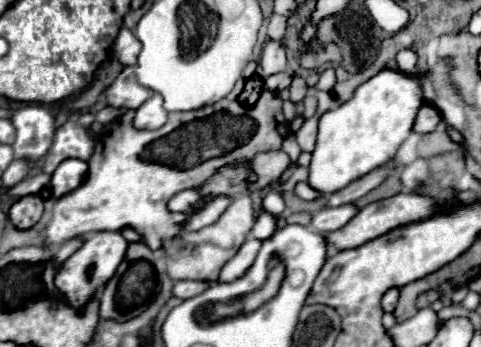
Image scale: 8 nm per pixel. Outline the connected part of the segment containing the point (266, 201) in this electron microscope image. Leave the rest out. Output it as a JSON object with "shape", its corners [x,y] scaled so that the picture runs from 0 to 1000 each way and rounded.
{"shape":[[[568,548],[559,553],[547,573],[547,597],[561,614],[584,614],[593,599],[582,550]]]}

